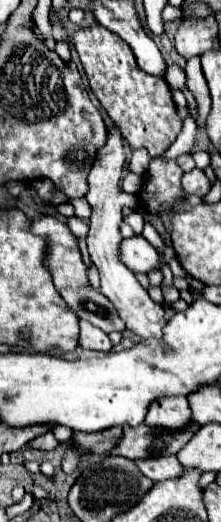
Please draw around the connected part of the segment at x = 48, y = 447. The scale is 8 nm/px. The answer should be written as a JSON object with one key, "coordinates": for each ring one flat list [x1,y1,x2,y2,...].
{"coordinates":[[48,431,42,437,36,437,32,443,28,443,28,447,32,449,42,449,42,451,54,451,58,447,58,441,52,437,52,431]]}

